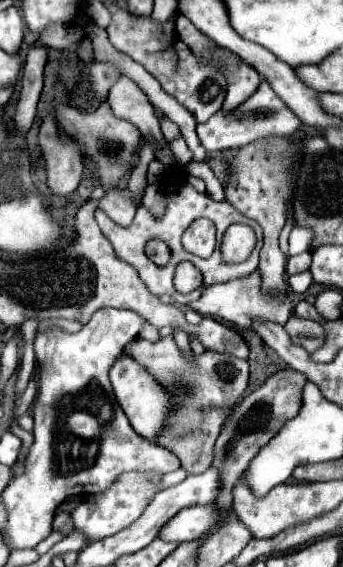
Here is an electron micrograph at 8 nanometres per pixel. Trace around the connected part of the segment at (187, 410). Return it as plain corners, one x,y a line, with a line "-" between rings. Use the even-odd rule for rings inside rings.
172,336
162,338
156,344
136,338
126,348
134,360
146,366
152,376
170,388
176,400
178,410
170,416
168,428
162,432
160,442
182,460
184,470
190,474
202,474
214,460
214,442
226,420
226,412
238,404
248,386
248,360
228,358
220,352
204,352
202,356
194,356
196,364
188,364

